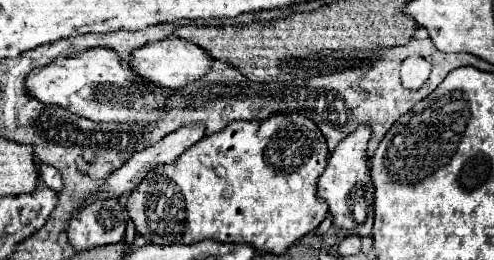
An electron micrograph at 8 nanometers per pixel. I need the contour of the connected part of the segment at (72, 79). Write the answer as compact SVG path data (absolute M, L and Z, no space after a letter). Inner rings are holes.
M93 48L79 52L75 56L59 56L51 64L35 68L25 82L27 94L43 104L61 106L77 116L95 120L95 122L143 122L153 124L161 118L165 110L167 96L161 94L161 88L135 78L127 70L127 62L121 60L113 50Z

